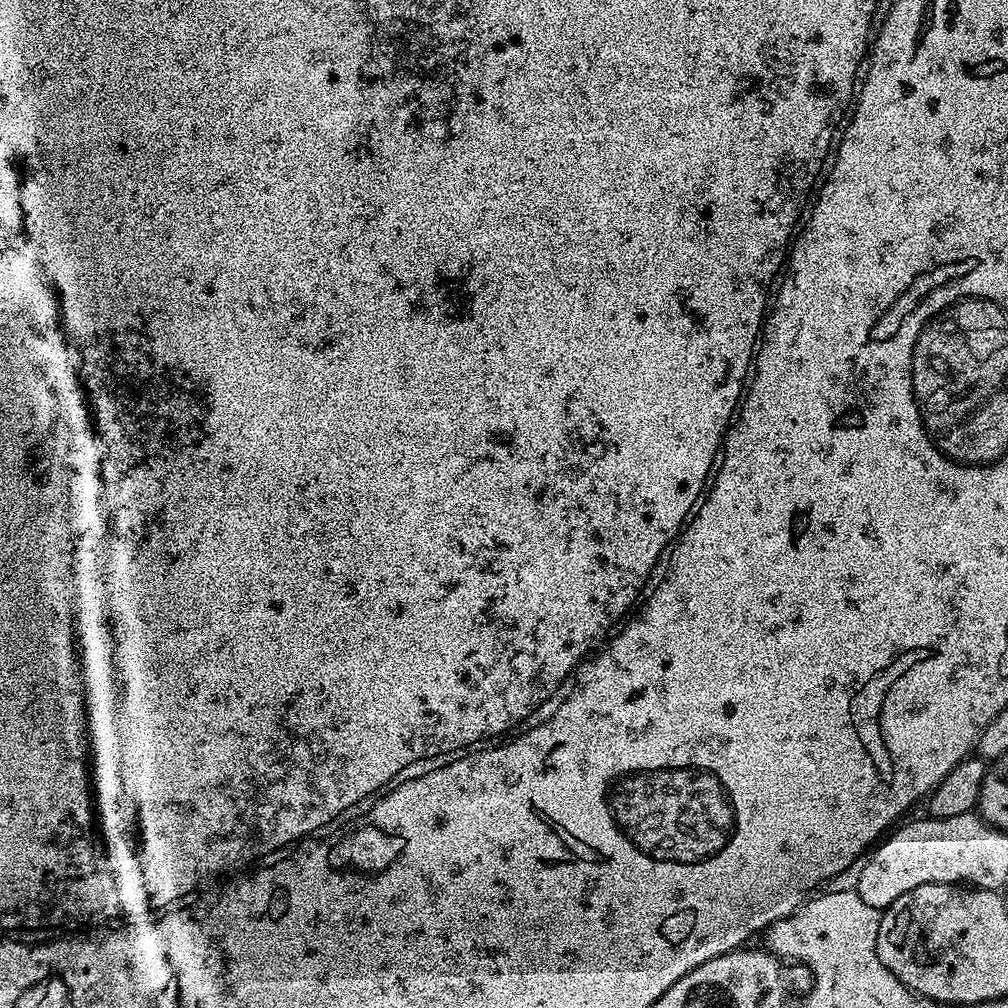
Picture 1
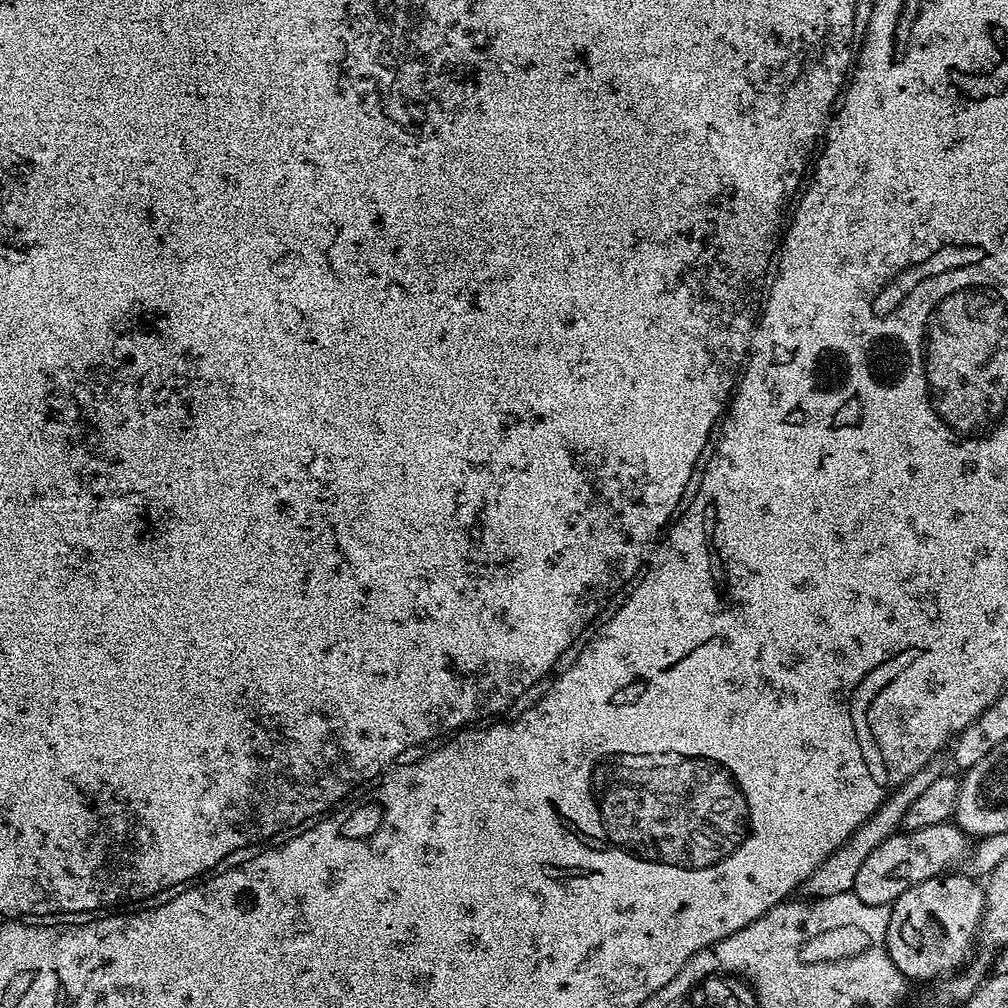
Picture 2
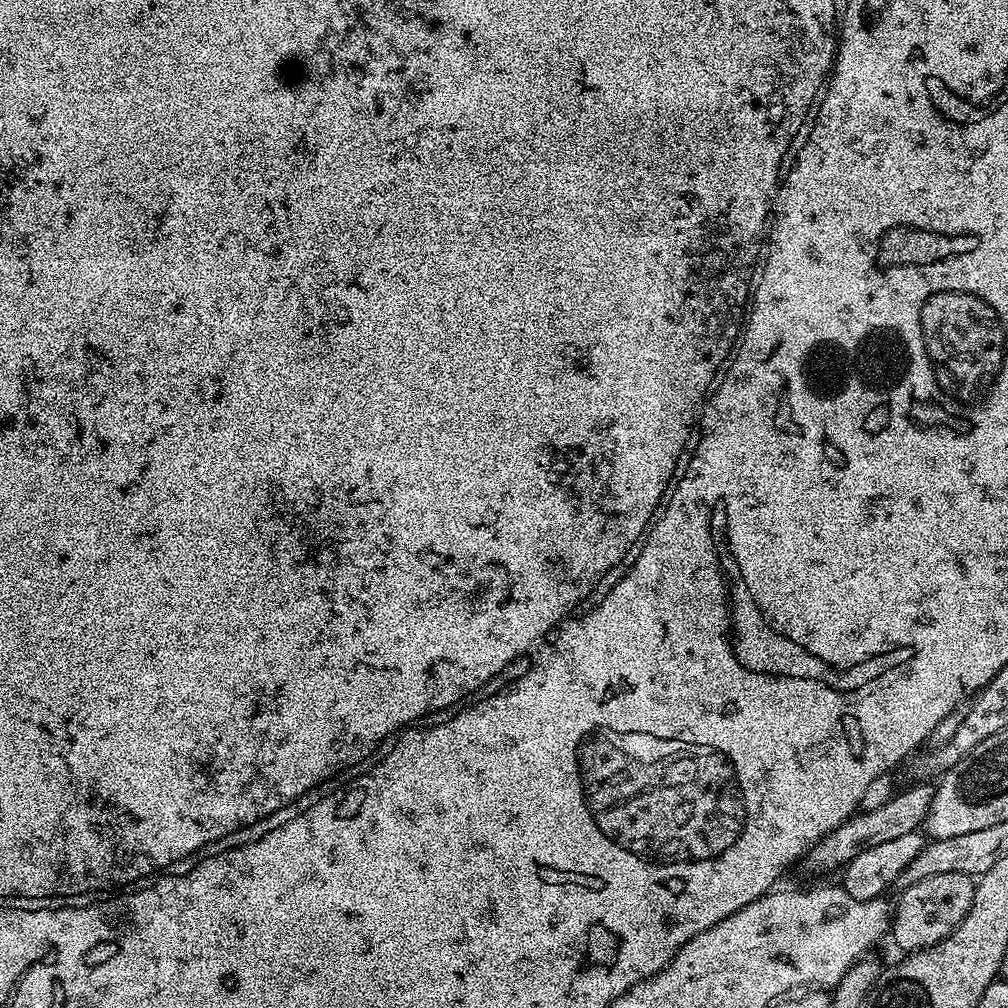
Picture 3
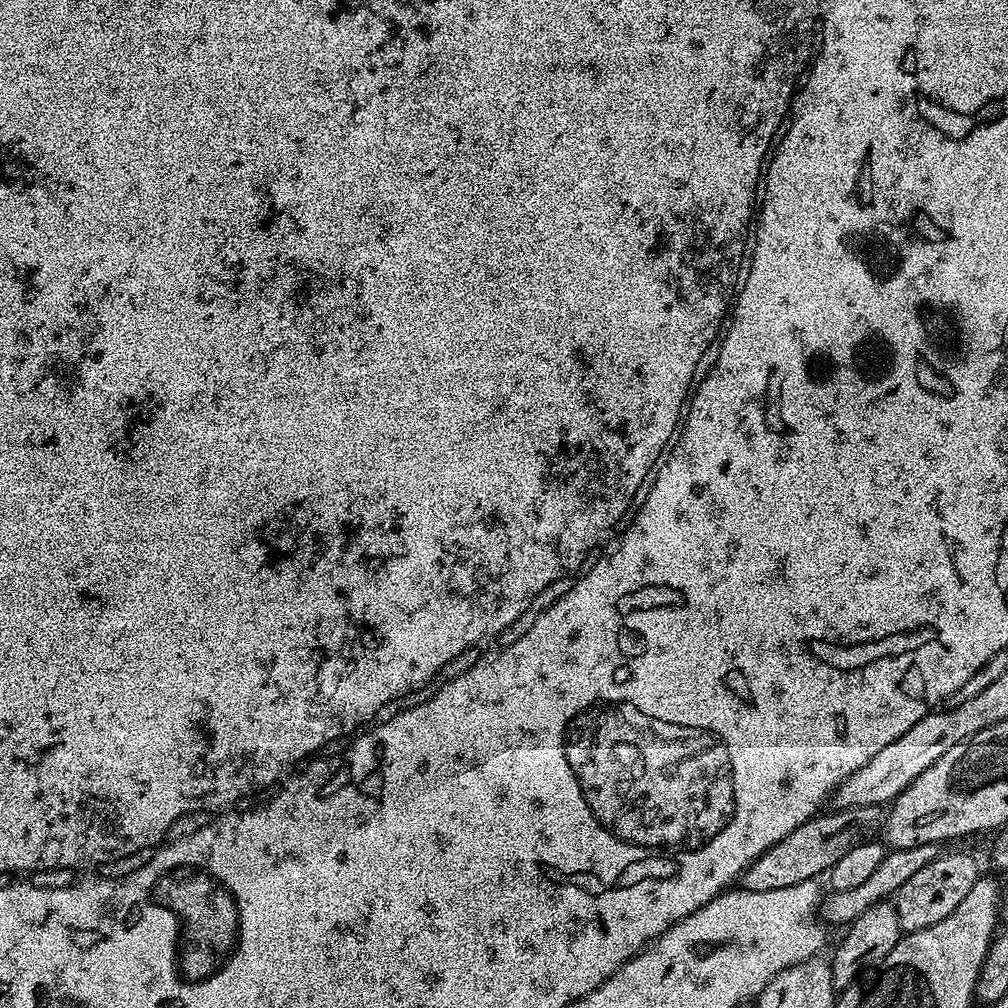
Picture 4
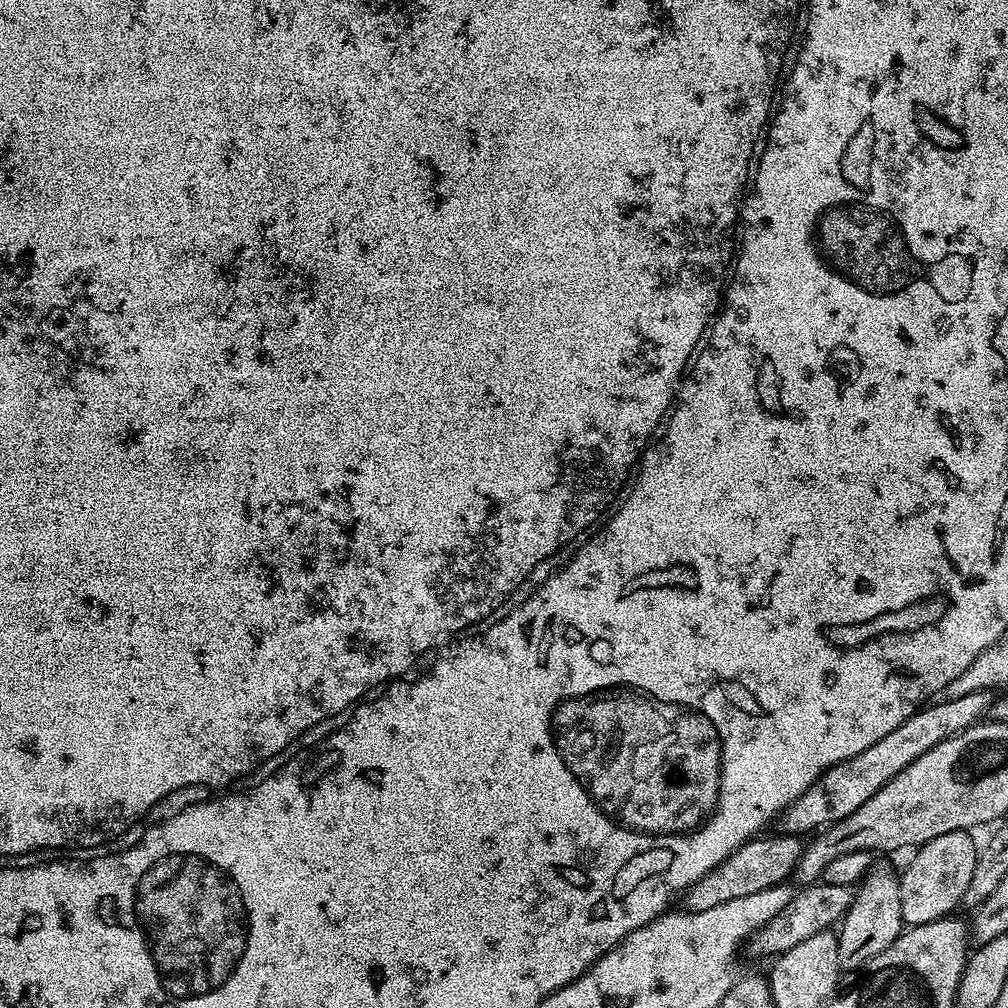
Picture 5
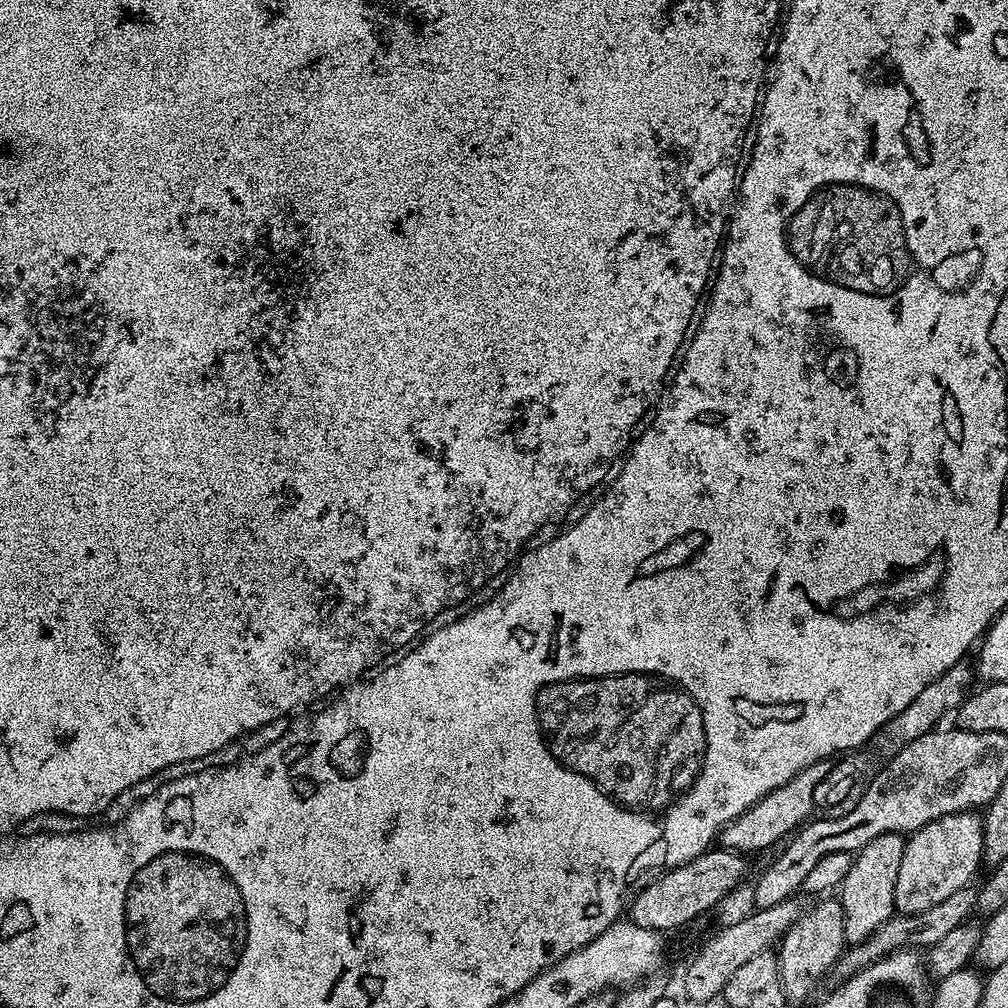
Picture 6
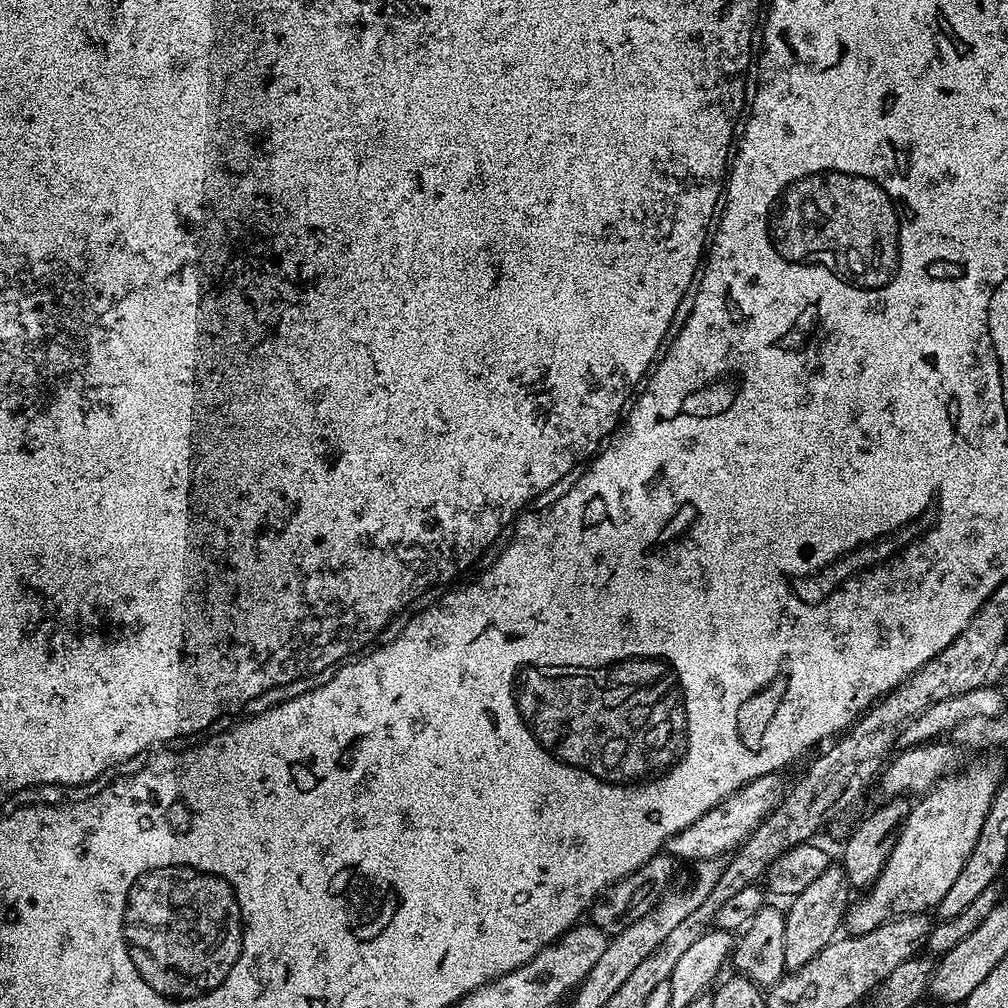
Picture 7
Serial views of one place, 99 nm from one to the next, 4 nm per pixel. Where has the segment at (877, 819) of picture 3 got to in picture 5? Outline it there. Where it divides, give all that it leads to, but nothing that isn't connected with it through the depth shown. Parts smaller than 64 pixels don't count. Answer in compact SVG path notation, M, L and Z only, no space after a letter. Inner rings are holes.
M761 834L746 841L741 848L736 848L734 854L730 854L714 870L710 870L698 882L694 882L683 893L683 907L689 912L697 912L700 908L720 906L722 902L730 902L730 898L746 898L746 894L758 894L758 890L770 890L779 888L784 880L793 875L796 864L800 861L802 840L799 836L779 834L780 836L768 836Z

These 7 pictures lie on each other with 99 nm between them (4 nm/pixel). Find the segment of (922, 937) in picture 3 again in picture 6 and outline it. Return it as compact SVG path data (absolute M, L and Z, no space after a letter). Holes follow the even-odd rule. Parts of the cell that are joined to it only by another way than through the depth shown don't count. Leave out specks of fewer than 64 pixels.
M975 811L949 812L947 816L938 818L917 832L907 837L902 854L902 870L898 870L899 886L896 887L896 912L902 916L917 916L922 910L930 910L930 906L938 906L938 902L946 902L950 894L959 888L967 888L973 883L972 875L982 866L982 838L984 826L981 817Z

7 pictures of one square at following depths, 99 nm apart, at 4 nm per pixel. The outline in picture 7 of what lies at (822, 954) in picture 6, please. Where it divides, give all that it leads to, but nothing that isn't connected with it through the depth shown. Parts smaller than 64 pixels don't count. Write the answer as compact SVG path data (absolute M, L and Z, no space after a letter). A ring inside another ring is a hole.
M829 863L815 882L810 882L802 894L791 897L789 908L786 908L786 969L795 970L806 966L814 954L821 952L827 944L837 939L836 932L845 923L850 903L850 885L843 867L839 863Z

